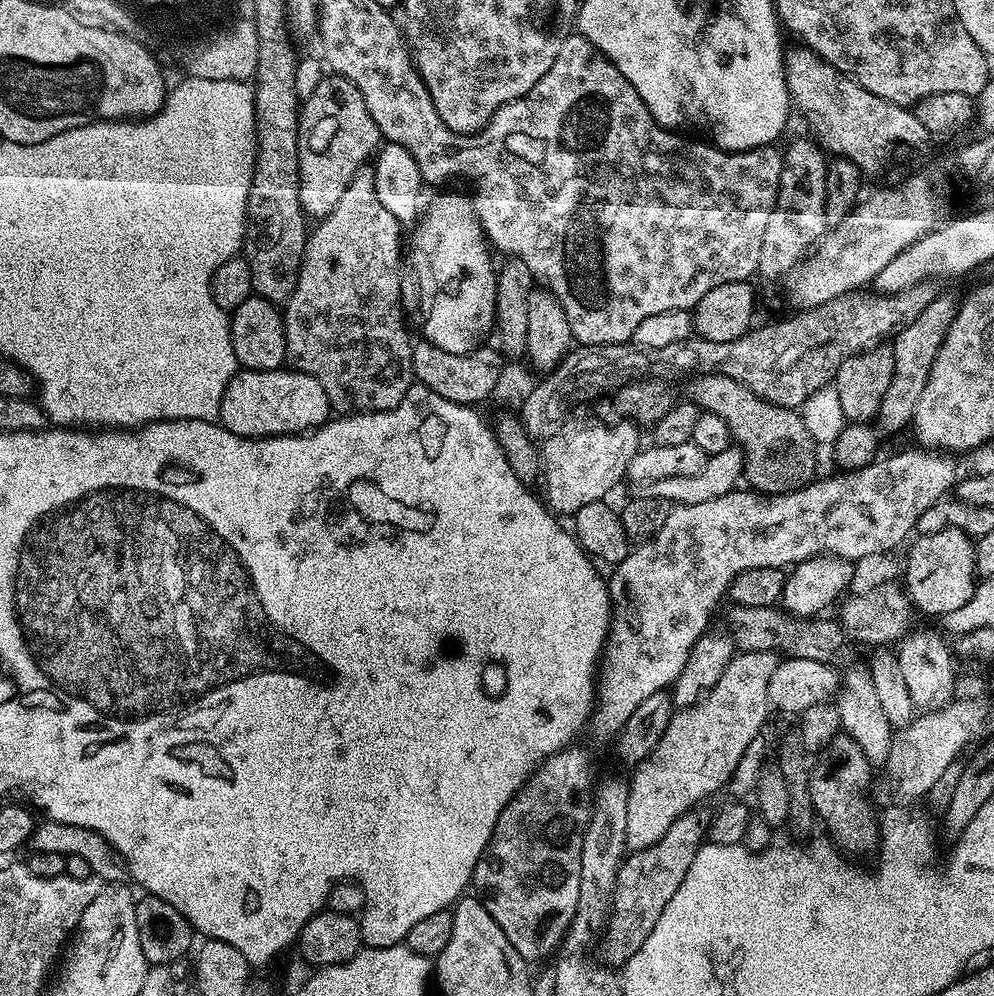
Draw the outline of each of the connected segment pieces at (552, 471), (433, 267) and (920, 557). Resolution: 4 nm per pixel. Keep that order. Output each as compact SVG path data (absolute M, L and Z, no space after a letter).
M633 421L596 423L600 424L584 424L581 428L570 429L569 432L556 432L545 444L542 444L542 481L544 480L542 499L553 513L559 514L561 517L571 517L578 510L582 510L582 506L586 506L589 502L605 499L609 495L607 492L620 479L622 481L625 479L630 458L634 458L634 454L640 451L642 447L642 441L640 441L641 429Z
M444 192L432 200L432 205L423 209L412 232L412 244L418 255L424 259L428 269L420 280L420 304L424 307L424 336L427 343L438 346L450 354L466 355L481 347L489 339L496 323L496 273L497 265L492 265L493 249L488 243L488 235L476 217L476 211L467 195Z
M957 528L938 530L938 534L916 536L908 552L908 569L904 572L906 591L915 609L928 616L943 618L950 610L962 610L976 592L976 544L973 537Z

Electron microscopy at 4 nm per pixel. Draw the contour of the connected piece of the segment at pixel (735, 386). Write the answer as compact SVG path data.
M697 376L691 381L687 399L706 412L718 414L722 422L730 430L733 441L744 449L743 479L748 480L747 487L769 497L778 496L786 492L796 492L811 484L816 472L816 452L818 445L810 438L810 430L806 430L803 415L794 408L779 408L760 396L755 396L746 386L734 382L734 378L725 376Z

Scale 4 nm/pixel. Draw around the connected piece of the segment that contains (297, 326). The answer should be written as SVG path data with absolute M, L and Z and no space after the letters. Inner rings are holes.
M362 166L354 174L350 186L342 194L338 206L321 219L320 224L308 233L308 241L304 243L304 257L298 274L298 282L292 291L292 297L283 305L282 315L284 317L284 329L286 330L286 354L284 359L287 367L297 371L310 374L322 382L322 390L326 390L331 411L336 414L355 414L357 412L388 412L394 406L398 406L411 393L414 383L412 375L412 345L413 337L408 337L404 329L404 312L400 309L400 232L402 226L382 202L378 202L378 194L374 190L374 174L372 168Z

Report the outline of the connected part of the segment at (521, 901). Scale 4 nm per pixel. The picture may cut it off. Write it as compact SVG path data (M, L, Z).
M569 746L548 757L518 790L518 794L498 814L488 851L478 858L472 884L478 898L490 910L490 918L502 926L502 934L510 938L510 946L529 962L544 960L564 943L578 906L578 890L582 882L582 842L584 831L594 811L592 756L584 748Z

